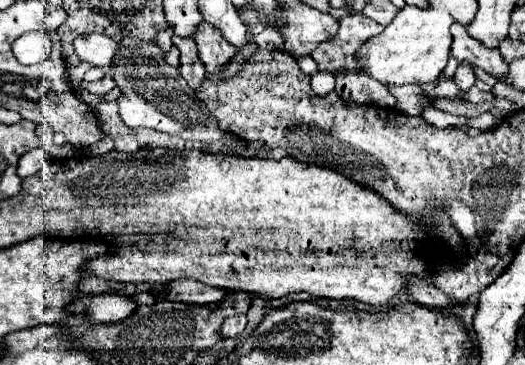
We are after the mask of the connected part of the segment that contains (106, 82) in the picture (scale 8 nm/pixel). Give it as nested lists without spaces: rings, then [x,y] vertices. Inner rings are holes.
[[[105,75],[105,77],[99,79],[97,83],[89,83],[89,85],[87,85],[87,91],[89,91],[89,93],[97,93],[97,95],[105,95],[105,93],[109,93],[113,87],[115,87],[115,79],[113,79],[111,75]]]

